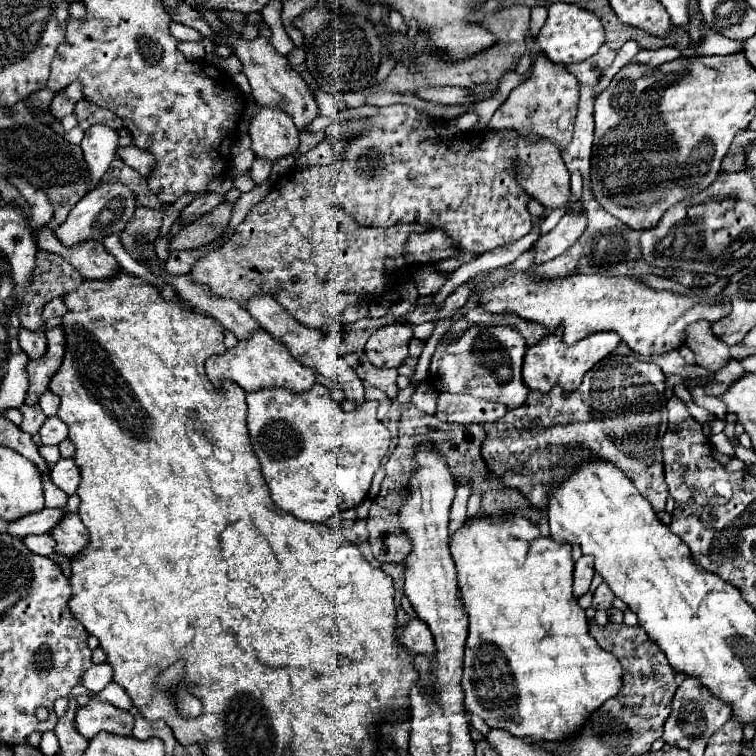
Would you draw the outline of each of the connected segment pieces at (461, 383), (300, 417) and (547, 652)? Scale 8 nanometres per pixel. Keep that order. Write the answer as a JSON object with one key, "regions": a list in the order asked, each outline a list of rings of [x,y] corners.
{"regions":[[[[471,325],[459,337],[455,337],[451,343],[449,341],[437,343],[435,355],[431,357],[427,383],[439,393],[443,393],[443,391],[467,393],[467,395],[475,395],[475,397],[481,397],[487,401],[503,403],[513,409],[513,407],[523,405],[523,401],[527,399],[527,393],[529,393],[529,389],[525,387],[523,377],[521,377],[521,363],[523,363],[525,351],[527,351],[527,343],[515,327],[509,327],[509,325]]],[[[319,383],[305,393],[295,393],[285,387],[247,391],[249,437],[253,451],[259,457],[269,491],[273,497],[277,497],[275,503],[297,519],[311,523],[327,523],[335,513],[359,507],[365,501],[371,479],[389,449],[389,431],[381,425],[375,413],[377,403],[371,401],[367,401],[361,409],[345,413],[337,403],[333,403],[329,387]]],[[[519,513],[475,515],[449,535],[449,549],[459,565],[459,587],[471,623],[465,647],[463,689],[467,711],[479,715],[489,727],[501,727],[533,743],[561,741],[575,735],[587,715],[615,697],[621,687],[619,661],[589,637],[585,611],[573,597],[571,545],[543,537],[539,527]]]]}

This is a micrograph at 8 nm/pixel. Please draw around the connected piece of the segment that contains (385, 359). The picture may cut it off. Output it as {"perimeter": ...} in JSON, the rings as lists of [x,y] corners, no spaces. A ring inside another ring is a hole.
{"perimeter":[[[391,323],[377,329],[367,345],[365,355],[375,367],[399,367],[405,357],[409,357],[407,347],[413,337],[411,323]]]}

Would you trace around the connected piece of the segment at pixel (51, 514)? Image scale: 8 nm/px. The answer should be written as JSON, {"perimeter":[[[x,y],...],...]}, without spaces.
{"perimeter":[[[43,509],[43,511],[35,511],[29,515],[23,515],[15,521],[7,523],[7,533],[13,537],[23,539],[25,535],[31,533],[49,533],[51,527],[55,527],[55,523],[59,523],[59,519],[63,517],[63,509]]]}

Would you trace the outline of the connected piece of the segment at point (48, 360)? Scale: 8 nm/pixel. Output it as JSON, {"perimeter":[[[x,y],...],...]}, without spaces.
{"perimeter":[[[55,327],[47,331],[47,351],[41,359],[31,359],[27,363],[27,377],[29,377],[29,391],[27,391],[27,403],[35,405],[39,403],[39,397],[47,391],[49,379],[53,371],[57,371],[59,363],[63,361],[63,329]]]}

